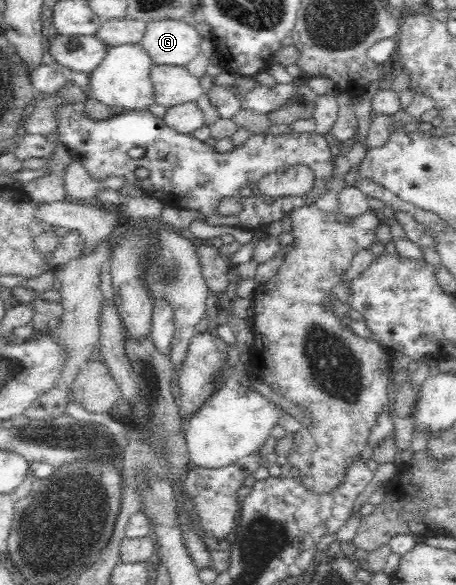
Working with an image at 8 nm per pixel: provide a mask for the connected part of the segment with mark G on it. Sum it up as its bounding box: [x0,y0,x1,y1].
[139,19,203,67]

